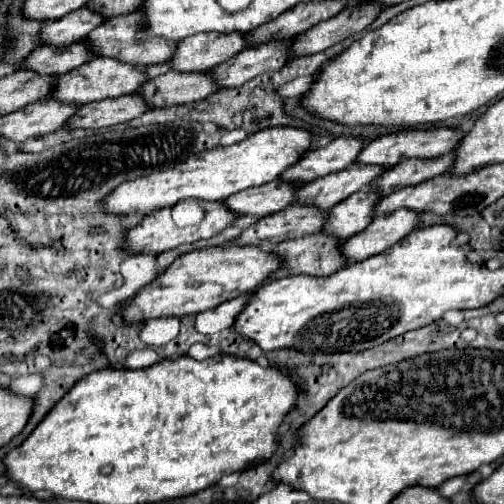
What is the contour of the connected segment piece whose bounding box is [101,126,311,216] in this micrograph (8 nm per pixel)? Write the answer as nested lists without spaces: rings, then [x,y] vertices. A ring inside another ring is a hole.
[[[289,126],[259,130],[233,146],[225,146],[225,148],[217,146],[217,148],[199,152],[195,156],[189,156],[187,160],[175,164],[169,170],[151,172],[147,176],[139,176],[137,180],[119,184],[101,200],[103,212],[115,214],[115,216],[129,216],[137,212],[137,214],[149,216],[161,208],[175,206],[183,198],[223,202],[227,196],[235,192],[277,180],[279,172],[287,170],[295,160],[299,160],[299,156],[303,156],[303,152],[307,152],[309,142],[311,142],[309,132],[289,128]]]

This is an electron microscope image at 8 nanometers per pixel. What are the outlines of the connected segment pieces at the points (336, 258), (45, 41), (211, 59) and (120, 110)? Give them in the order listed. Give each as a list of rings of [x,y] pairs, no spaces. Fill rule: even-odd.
[[[319,232],[281,242],[273,248],[273,252],[281,258],[285,268],[293,270],[293,274],[329,276],[331,272],[347,266],[343,256],[339,256],[341,242],[343,240]]]
[[[81,8],[75,12],[69,12],[67,16],[59,20],[45,22],[39,30],[39,44],[41,46],[67,46],[73,42],[83,40],[91,28],[97,28],[105,20],[99,16],[99,12],[91,8]]]
[[[211,32],[195,34],[177,42],[169,66],[179,72],[203,72],[245,48],[247,42],[243,42],[243,36],[211,36]]]
[[[127,94],[119,98],[107,98],[79,106],[79,110],[67,120],[67,130],[77,128],[105,128],[133,120],[147,112],[147,104],[139,94]]]

